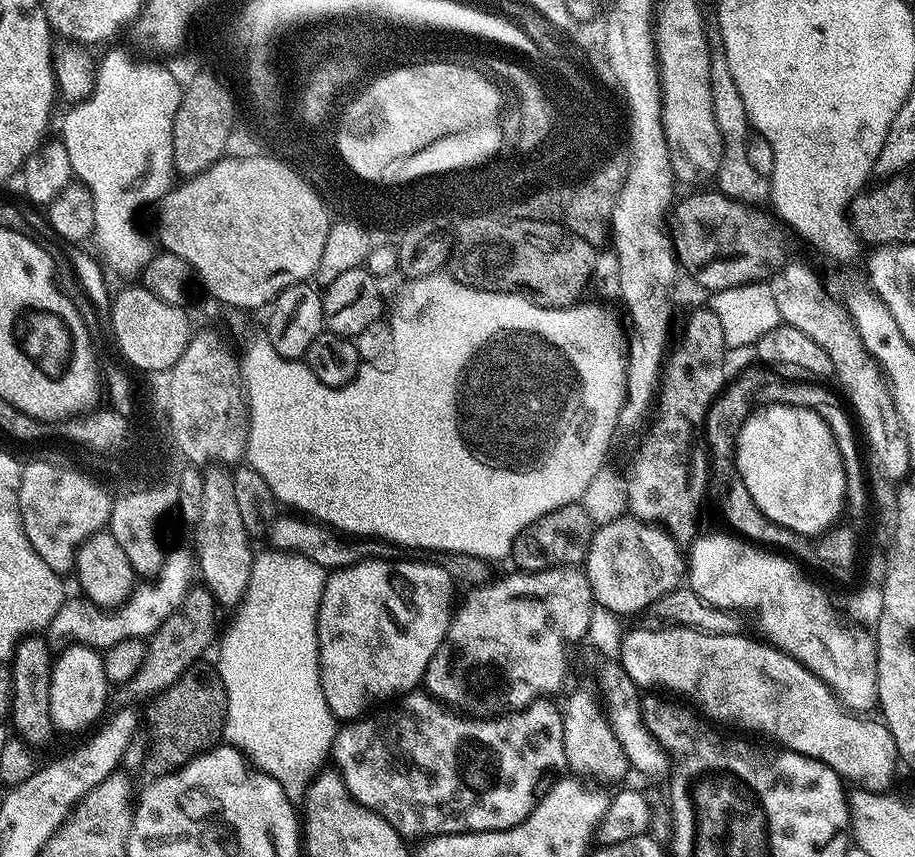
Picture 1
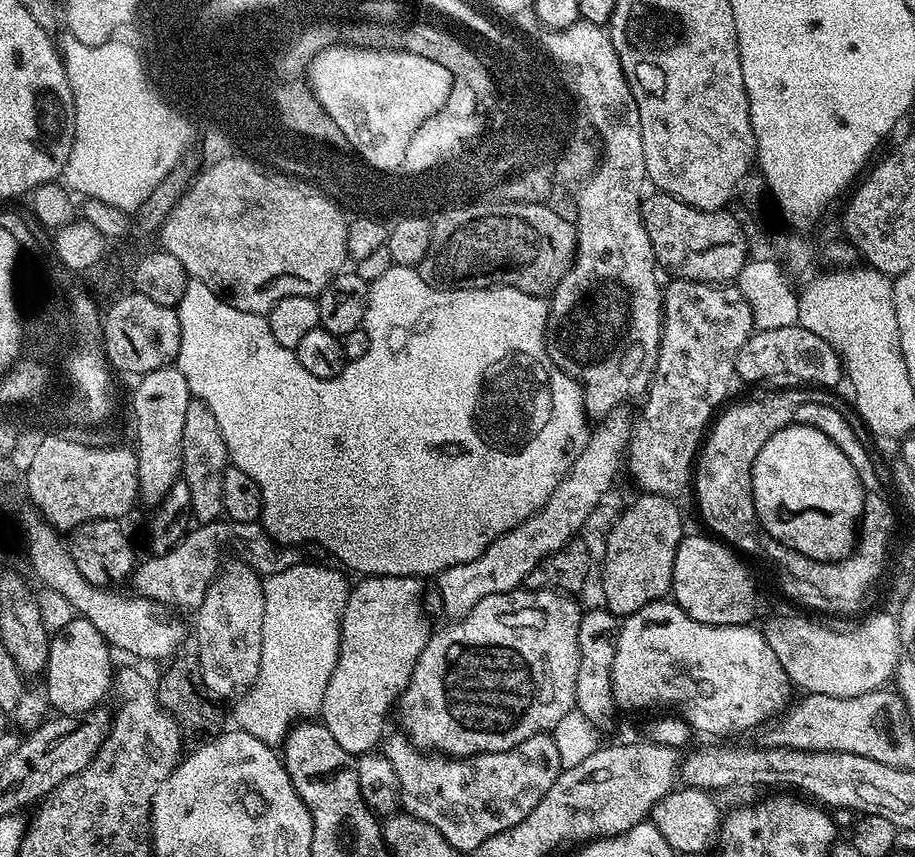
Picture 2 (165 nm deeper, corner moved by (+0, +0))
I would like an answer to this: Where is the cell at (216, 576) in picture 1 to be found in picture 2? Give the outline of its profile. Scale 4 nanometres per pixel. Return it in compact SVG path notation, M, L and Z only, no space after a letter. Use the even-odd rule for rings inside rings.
M248 562L228 564L225 568L223 565L213 578L212 585L206 590L206 598L202 598L202 606L194 612L196 616L194 655L200 661L202 682L209 697L220 702L228 699L231 701L233 698L243 696L256 681L262 656L262 614L266 614L262 577L251 568Z

